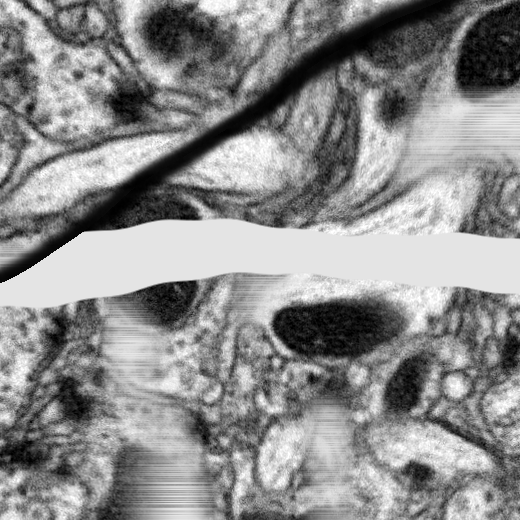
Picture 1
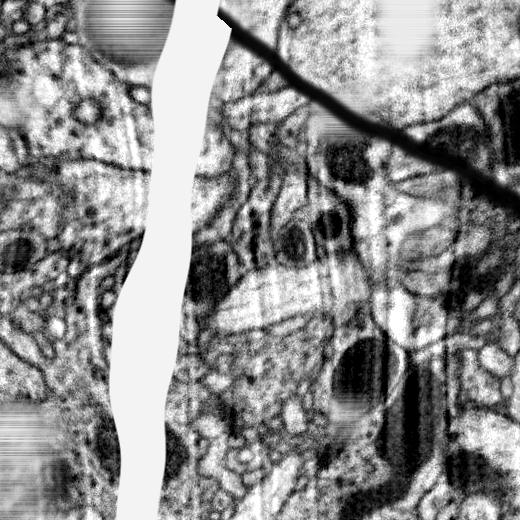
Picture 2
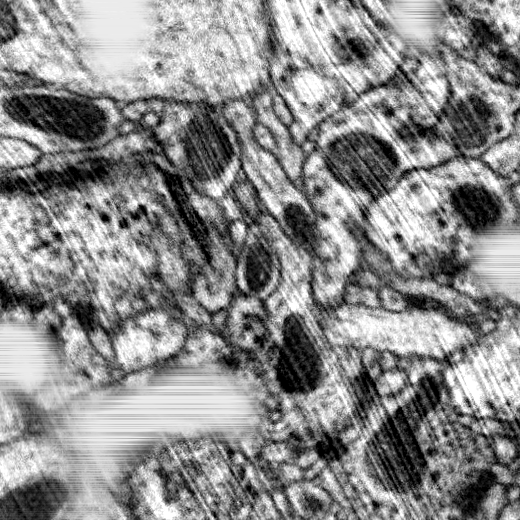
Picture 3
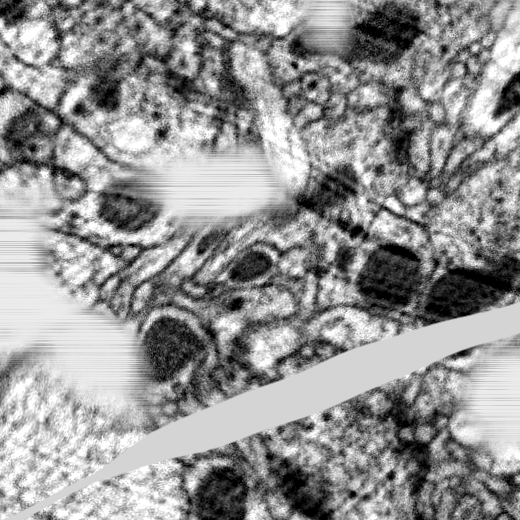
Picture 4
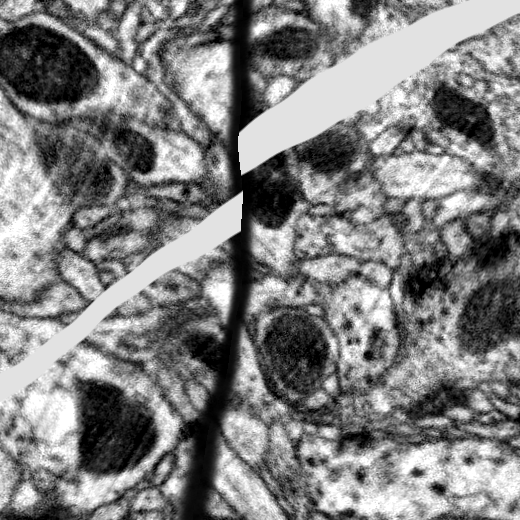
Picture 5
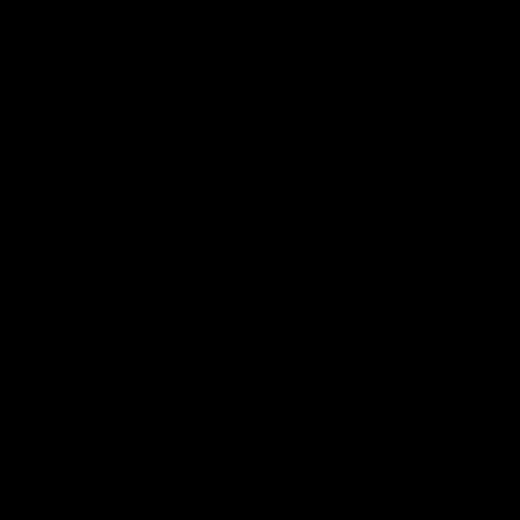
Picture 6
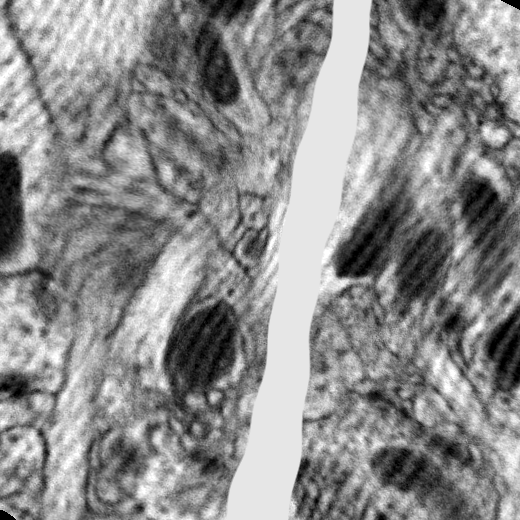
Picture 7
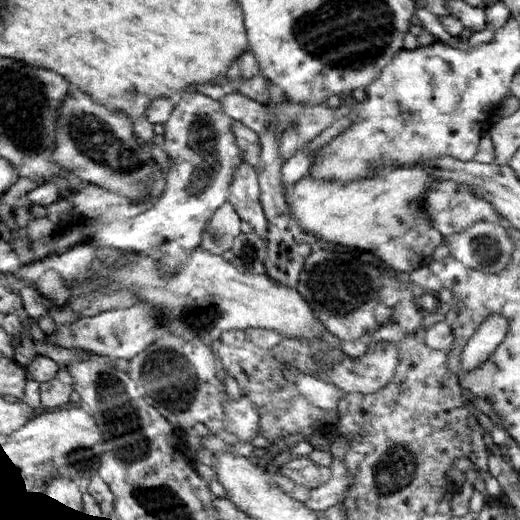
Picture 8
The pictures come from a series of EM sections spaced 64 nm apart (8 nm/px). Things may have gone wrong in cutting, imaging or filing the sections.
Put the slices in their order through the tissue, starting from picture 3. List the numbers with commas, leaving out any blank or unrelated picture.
3, 4, 2, 8, 7, 5, 1

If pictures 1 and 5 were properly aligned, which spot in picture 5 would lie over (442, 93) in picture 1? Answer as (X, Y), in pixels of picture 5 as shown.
(107, 109)

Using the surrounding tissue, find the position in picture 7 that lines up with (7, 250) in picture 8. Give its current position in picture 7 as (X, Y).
(381, 32)

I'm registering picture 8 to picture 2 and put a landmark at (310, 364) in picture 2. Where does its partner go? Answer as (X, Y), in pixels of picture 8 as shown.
(229, 372)

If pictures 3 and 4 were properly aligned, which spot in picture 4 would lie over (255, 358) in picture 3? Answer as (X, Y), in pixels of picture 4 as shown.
(332, 234)

